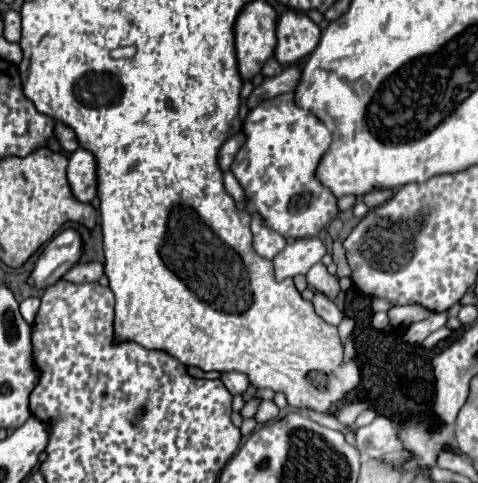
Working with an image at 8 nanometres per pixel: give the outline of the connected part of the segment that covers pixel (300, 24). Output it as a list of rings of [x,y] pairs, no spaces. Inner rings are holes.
[[[287,10],[277,22],[275,58],[283,66],[297,64],[297,60],[309,56],[317,48],[319,36],[319,26],[305,12]]]

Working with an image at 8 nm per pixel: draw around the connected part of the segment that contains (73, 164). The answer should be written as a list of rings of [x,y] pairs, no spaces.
[[[79,148],[69,156],[67,180],[73,196],[79,202],[91,202],[97,196],[97,176],[95,176],[95,158],[91,152]]]

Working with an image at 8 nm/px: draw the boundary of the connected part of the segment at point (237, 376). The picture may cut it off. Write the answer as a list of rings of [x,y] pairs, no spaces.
[[[225,372],[221,376],[221,380],[223,380],[223,384],[227,386],[227,390],[231,394],[243,394],[247,390],[247,386],[249,386],[247,374],[241,374],[241,372]]]

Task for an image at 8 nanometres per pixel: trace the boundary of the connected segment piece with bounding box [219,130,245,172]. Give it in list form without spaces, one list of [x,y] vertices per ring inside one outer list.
[[[239,130],[237,134],[233,134],[233,136],[231,136],[223,146],[221,146],[221,150],[219,150],[219,166],[221,166],[223,172],[229,172],[235,154],[237,154],[239,148],[243,146],[243,140],[245,140],[243,130]]]

